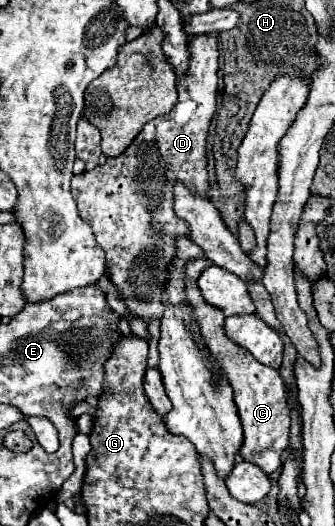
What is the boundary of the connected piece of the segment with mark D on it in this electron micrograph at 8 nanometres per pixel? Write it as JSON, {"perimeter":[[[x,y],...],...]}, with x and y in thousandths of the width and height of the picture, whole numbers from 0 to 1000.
{"perimeter":[[[600,65],[564,80],[570,118],[552,152],[528,156],[534,194],[504,217],[469,221],[427,240],[415,259],[385,274],[385,281],[343,300],[319,300],[307,316],[266,327],[218,335],[212,369],[230,384],[236,411],[278,437],[290,464],[319,483],[319,521],[331,540],[361,555],[385,597],[421,601],[445,620],[451,608],[481,612],[493,578],[481,578],[481,555],[493,551],[493,525],[504,525],[504,502],[516,498],[516,479],[528,471],[528,449],[564,452],[564,430],[528,407],[516,407],[516,350],[546,346],[576,369],[618,369],[624,331],[618,331],[618,255],[642,217],[648,186],[648,133],[654,133],[654,95],[642,65]]]}

